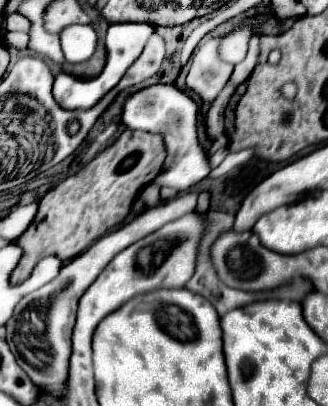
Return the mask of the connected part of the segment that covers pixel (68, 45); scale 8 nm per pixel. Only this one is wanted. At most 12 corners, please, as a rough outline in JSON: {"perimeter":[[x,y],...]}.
{"perimeter":[[68,25],[60,43],[68,63],[82,63],[94,53],[90,25]]}

